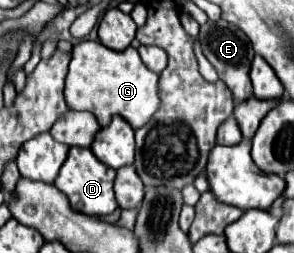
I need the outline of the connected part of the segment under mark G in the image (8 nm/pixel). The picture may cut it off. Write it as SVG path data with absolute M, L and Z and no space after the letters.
M83 40L71 50L69 74L65 80L65 102L73 110L87 110L95 114L99 126L107 126L111 116L119 114L137 130L149 122L159 106L157 80L159 76L147 70L133 46L125 48L123 52L115 52L105 48L101 42Z

